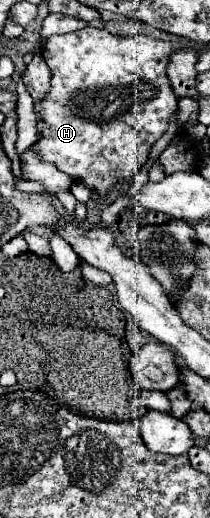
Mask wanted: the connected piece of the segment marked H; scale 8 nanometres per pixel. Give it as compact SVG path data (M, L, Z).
M83 28L77 32L69 32L69 34L61 34L61 36L51 36L45 46L43 46L43 56L49 58L49 68L51 68L51 88L45 94L45 98L35 102L35 116L37 116L37 142L33 144L33 152L39 160L43 162L51 162L55 164L61 172L65 172L67 176L71 176L75 182L85 184L89 190L107 196L117 182L127 182L133 178L133 174L139 170L139 166L147 160L147 154L151 150L151 146L163 136L163 132L167 130L169 124L169 116L175 112L173 110L173 88L169 84L169 78L165 74L165 66L169 62L169 54L171 50L177 48L189 48L177 42L165 42L165 40L155 40L149 36L113 36L107 30L97 30L97 28Z

